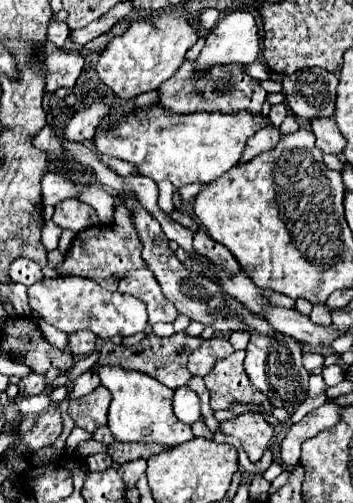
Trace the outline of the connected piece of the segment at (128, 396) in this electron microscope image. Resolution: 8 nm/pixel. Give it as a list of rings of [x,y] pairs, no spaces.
[[[93,368],[101,384],[111,392],[113,400],[107,414],[107,426],[117,442],[141,442],[141,444],[163,444],[163,446],[179,446],[193,438],[193,432],[187,424],[177,420],[171,408],[173,390],[163,386],[161,382],[145,376],[141,372],[129,372],[123,368]]]

